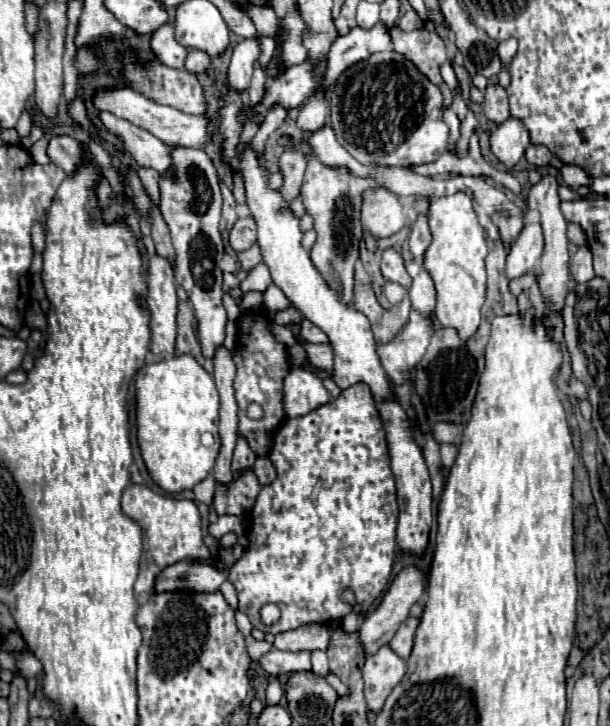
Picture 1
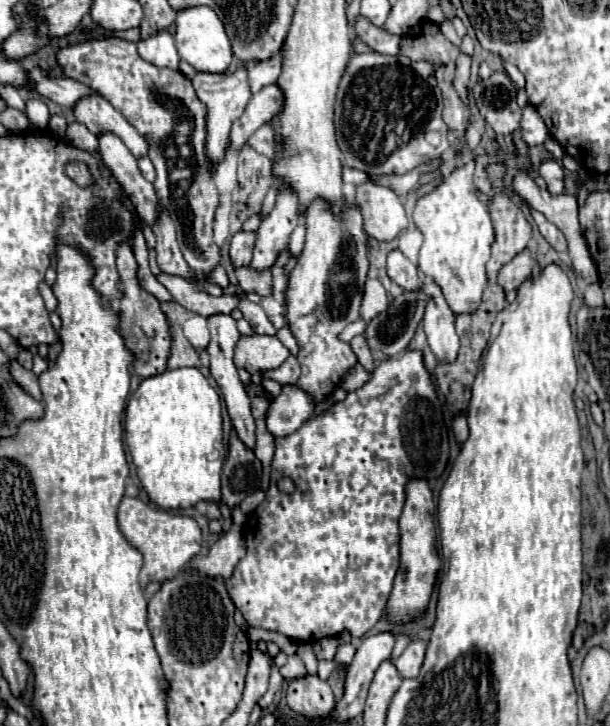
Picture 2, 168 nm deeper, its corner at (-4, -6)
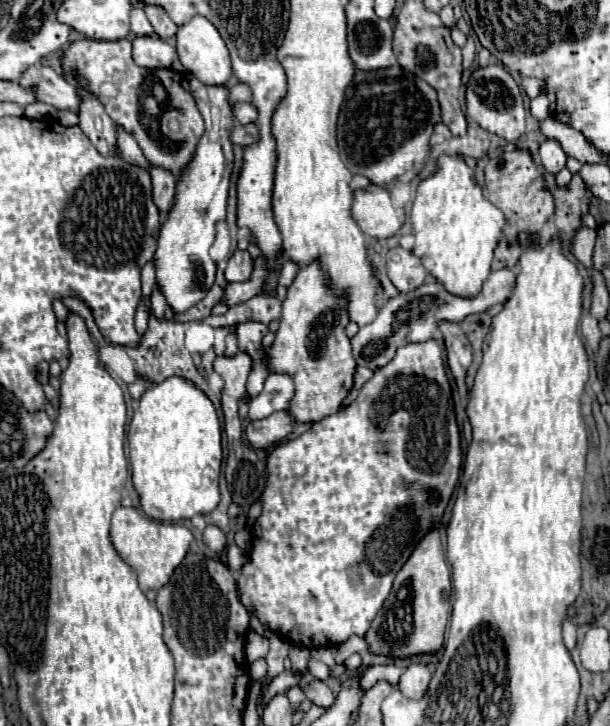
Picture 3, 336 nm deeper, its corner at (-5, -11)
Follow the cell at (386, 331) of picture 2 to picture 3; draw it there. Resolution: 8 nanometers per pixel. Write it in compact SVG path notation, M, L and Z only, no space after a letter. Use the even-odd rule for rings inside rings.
M508 268L498 270L498 272L490 272L488 280L482 286L482 292L472 300L448 294L444 290L444 286L438 284L438 282L422 284L414 292L398 294L396 298L390 298L384 304L384 308L378 310L378 316L370 324L362 326L358 330L358 334L352 338L352 350L354 350L354 358L356 358L358 366L368 366L372 370L378 370L394 358L394 354L400 346L430 340L436 332L436 322L438 320L462 322L470 314L478 314L478 312L484 312L484 310L488 310L490 306L494 306L498 302L506 302L512 296L516 276L518 276L516 270L508 270Z

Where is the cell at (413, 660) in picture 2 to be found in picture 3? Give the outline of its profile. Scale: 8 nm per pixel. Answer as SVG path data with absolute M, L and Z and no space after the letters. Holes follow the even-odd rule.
M420 662L410 664L400 676L398 690L408 698L422 698L434 674L434 668L436 668L434 664L420 664Z

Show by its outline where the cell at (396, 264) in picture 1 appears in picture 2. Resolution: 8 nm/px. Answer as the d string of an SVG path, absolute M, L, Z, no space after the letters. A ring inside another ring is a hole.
M399 249L391 251L387 257L387 275L391 277L391 281L395 281L397 285L409 291L421 285L417 275L417 265L411 259L407 259Z

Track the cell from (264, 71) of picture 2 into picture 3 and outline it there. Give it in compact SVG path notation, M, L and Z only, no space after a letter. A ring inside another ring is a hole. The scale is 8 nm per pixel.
M236 84L234 88L230 88L230 96L234 102L250 102L252 96L250 96L250 86L248 84Z

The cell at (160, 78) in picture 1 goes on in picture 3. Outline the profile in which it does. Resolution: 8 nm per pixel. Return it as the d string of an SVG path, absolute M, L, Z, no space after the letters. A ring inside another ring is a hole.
M90 38L72 42L64 50L60 62L66 82L82 86L80 80L86 80L86 90L102 102L106 114L118 126L136 138L150 164L174 172L176 178L182 176L204 132L202 116L190 96L184 74L170 68L150 70L134 64L132 42L126 38L116 42L96 42Z

